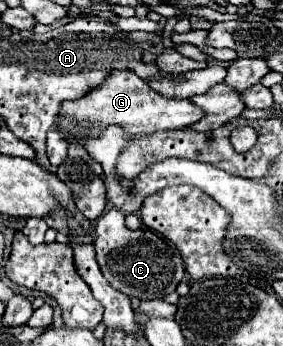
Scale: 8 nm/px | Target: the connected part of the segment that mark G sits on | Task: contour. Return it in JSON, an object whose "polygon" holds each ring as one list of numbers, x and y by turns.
{"polygon":[[125,70,121,74,109,74,109,78,105,80,105,86,91,90,89,96,63,102,61,114,73,118,75,122,89,120,89,122,99,122,101,126,121,124,121,126,125,126,125,130,129,130,129,134,153,134,153,132,163,132,163,130,185,130,205,116,201,106,195,106,191,100,167,98,167,96,155,92,143,78,139,78,131,70]]}

